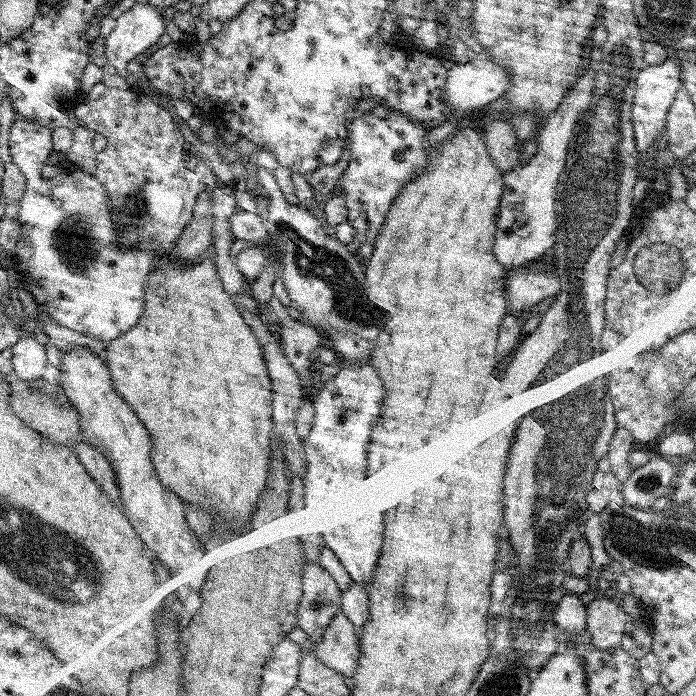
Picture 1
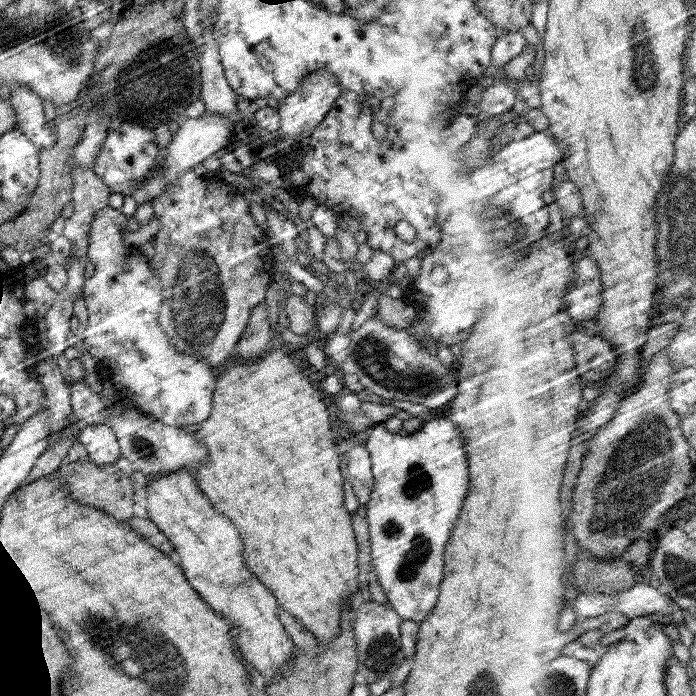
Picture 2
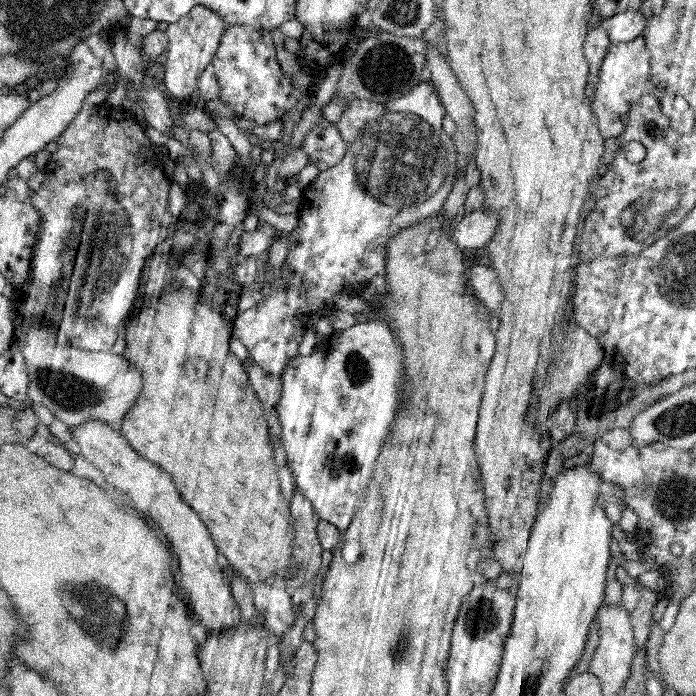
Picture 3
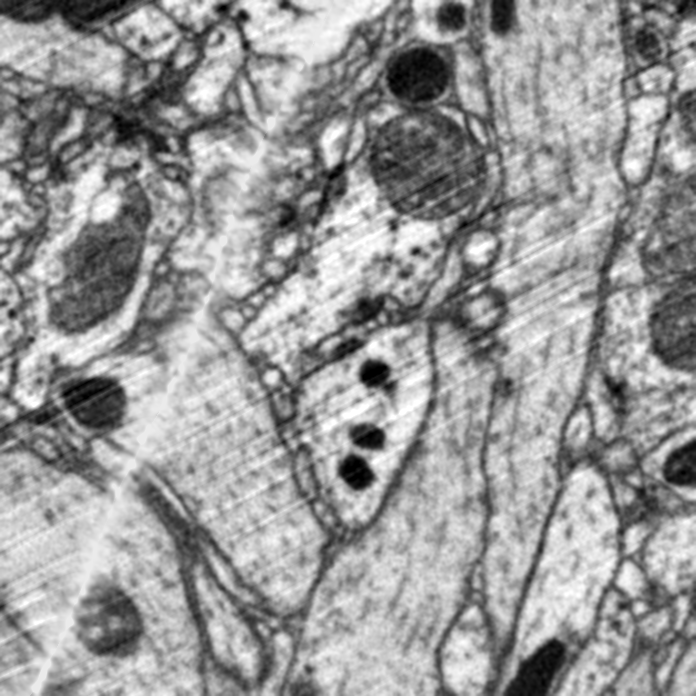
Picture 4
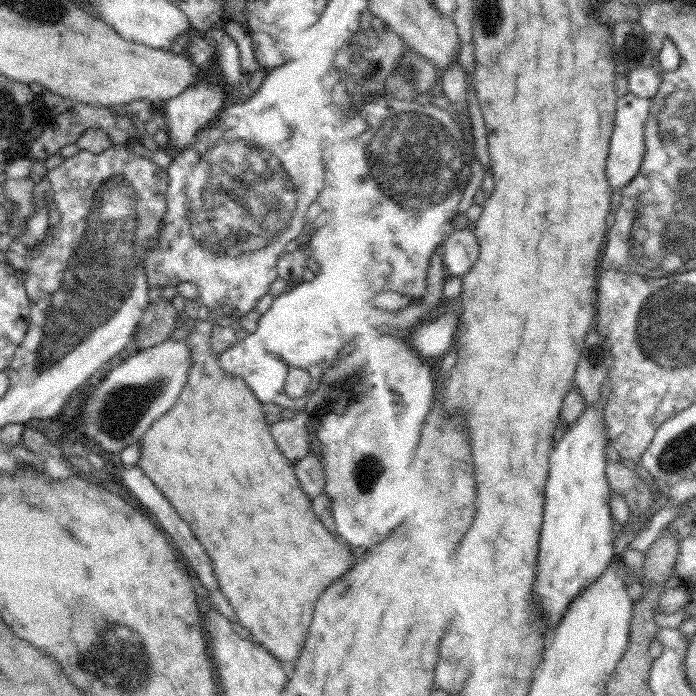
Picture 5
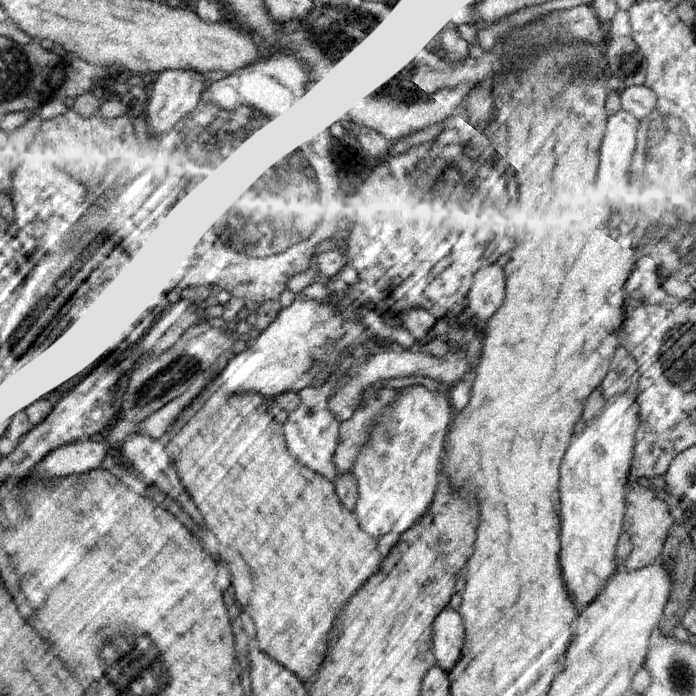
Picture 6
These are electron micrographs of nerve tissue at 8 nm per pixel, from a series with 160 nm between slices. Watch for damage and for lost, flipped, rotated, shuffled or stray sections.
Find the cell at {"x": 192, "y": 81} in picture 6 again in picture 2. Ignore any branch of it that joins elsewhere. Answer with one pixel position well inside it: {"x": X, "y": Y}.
{"x": 305, "y": 110}

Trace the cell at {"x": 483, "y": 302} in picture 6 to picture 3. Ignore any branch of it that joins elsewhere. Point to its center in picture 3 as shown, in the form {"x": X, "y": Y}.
{"x": 470, "y": 232}

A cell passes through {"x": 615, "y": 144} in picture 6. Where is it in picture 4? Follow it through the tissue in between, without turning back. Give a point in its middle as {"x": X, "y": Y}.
{"x": 647, "y": 114}

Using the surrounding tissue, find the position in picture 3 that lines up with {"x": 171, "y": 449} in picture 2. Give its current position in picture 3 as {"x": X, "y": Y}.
{"x": 85, "y": 376}

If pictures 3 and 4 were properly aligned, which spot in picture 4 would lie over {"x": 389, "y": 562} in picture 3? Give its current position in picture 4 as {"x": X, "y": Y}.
{"x": 389, "y": 569}

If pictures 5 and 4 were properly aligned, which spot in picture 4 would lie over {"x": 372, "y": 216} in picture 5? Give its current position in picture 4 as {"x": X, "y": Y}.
{"x": 380, "y": 218}

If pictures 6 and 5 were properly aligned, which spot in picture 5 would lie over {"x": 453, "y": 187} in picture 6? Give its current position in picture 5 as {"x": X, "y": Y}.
{"x": 423, "y": 155}

